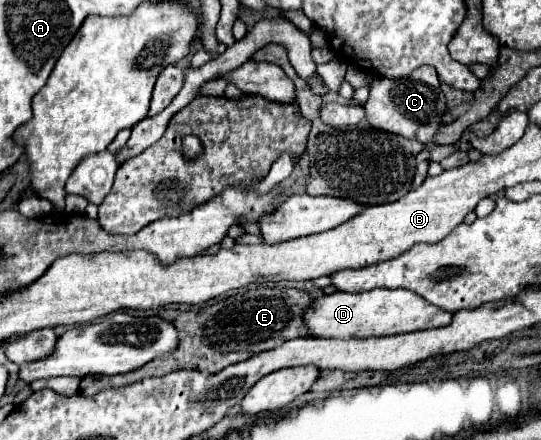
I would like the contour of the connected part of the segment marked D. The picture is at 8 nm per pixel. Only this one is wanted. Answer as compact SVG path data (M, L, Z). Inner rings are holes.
M370 290L362 294L334 292L322 296L314 306L304 312L304 322L316 338L370 338L370 336L392 336L404 332L418 332L430 328L442 328L452 322L452 314L428 304L422 296L398 290Z

